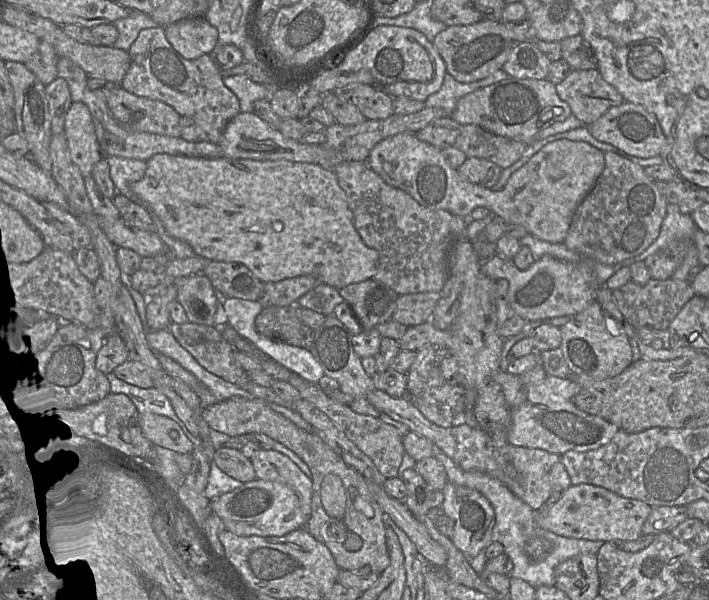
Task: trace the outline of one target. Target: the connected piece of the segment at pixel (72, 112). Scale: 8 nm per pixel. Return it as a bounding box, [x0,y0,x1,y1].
[63,102,103,175]

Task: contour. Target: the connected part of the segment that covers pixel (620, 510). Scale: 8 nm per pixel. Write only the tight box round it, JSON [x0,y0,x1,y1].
[536,484,652,541]

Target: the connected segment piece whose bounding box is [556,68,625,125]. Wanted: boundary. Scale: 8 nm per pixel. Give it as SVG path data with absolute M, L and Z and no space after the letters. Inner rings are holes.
M597 68L572 70L564 80L556 84L556 91L571 108L572 115L584 125L595 122L610 107L625 101Z

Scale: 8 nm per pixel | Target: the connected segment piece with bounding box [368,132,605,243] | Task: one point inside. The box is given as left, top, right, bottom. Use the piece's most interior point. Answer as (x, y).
(542, 195)

